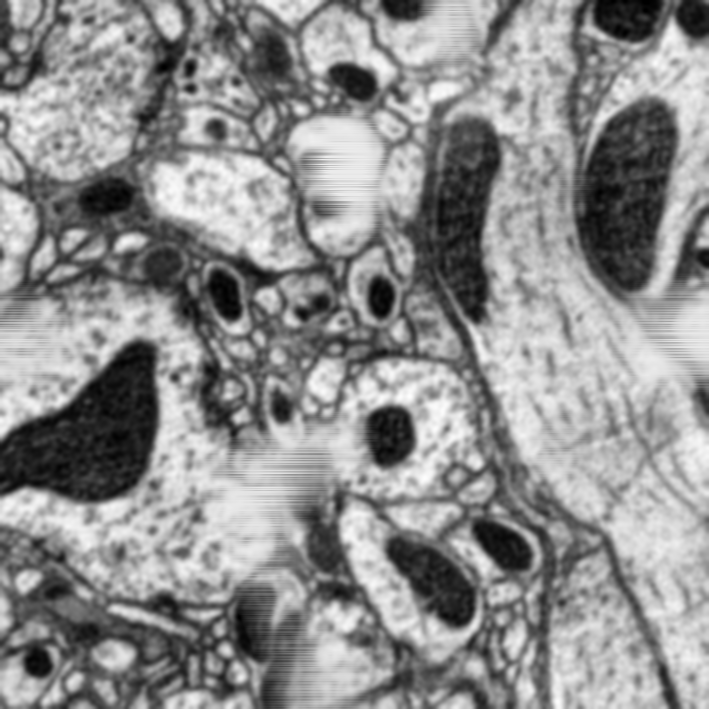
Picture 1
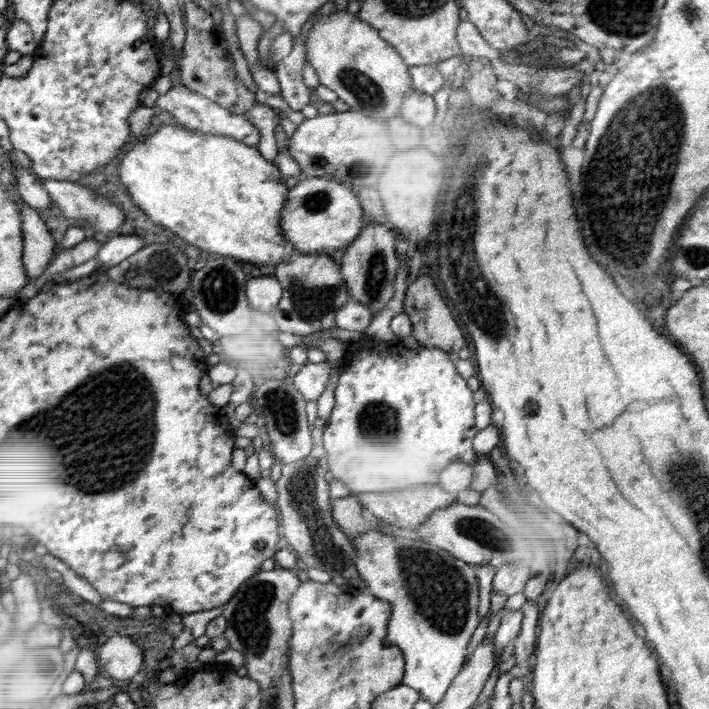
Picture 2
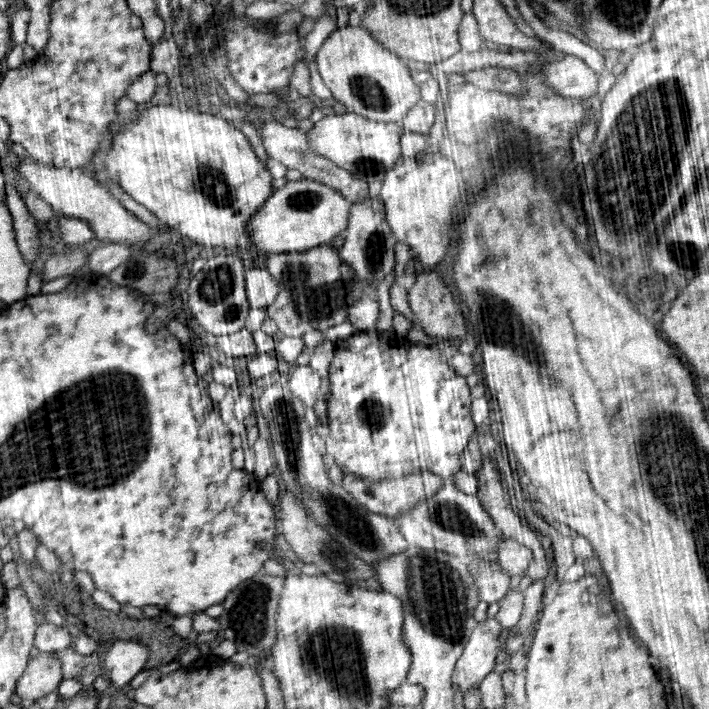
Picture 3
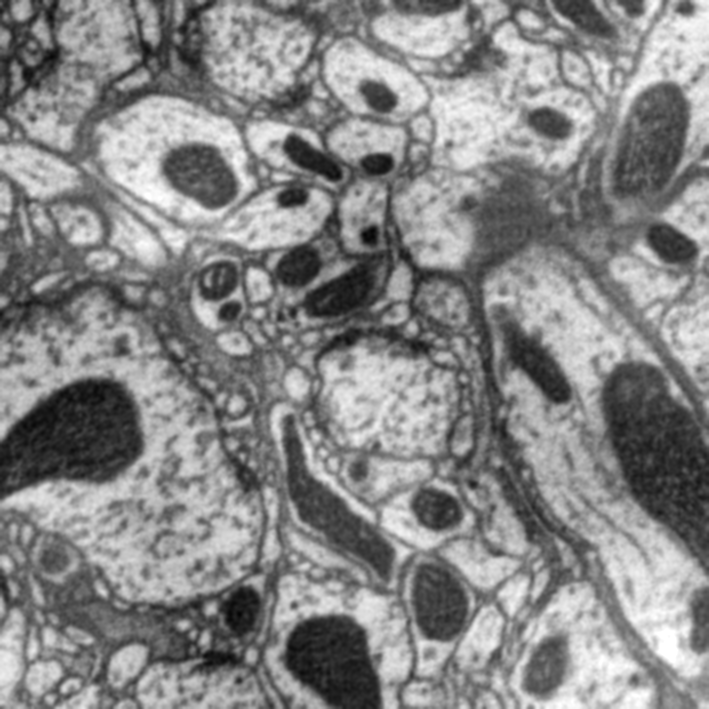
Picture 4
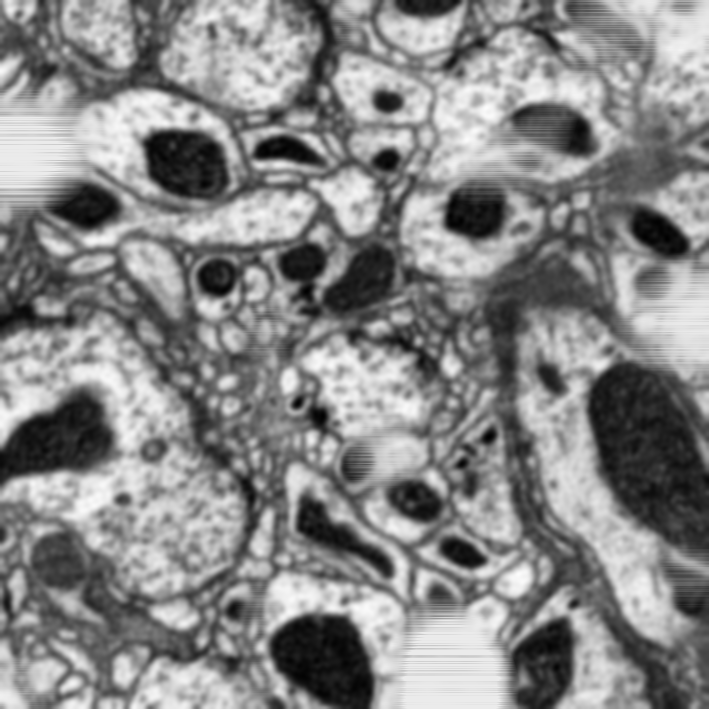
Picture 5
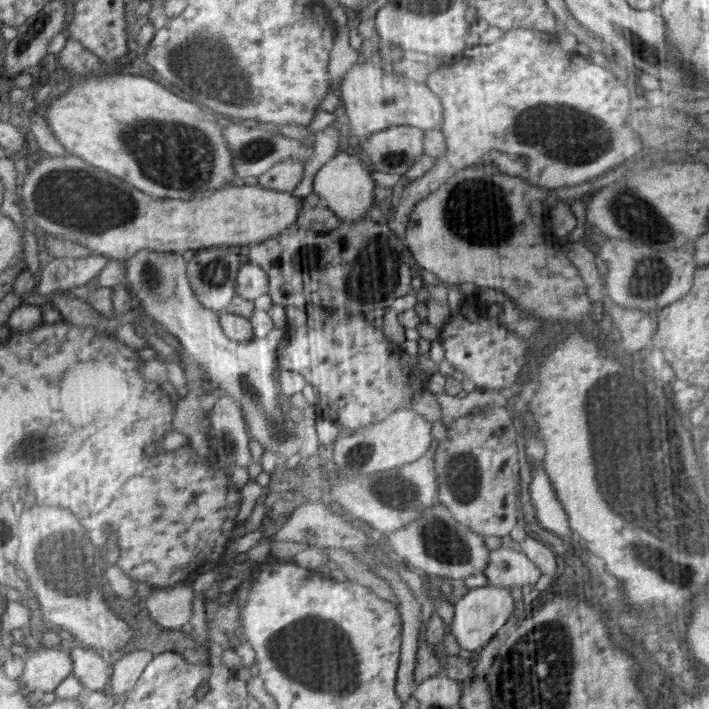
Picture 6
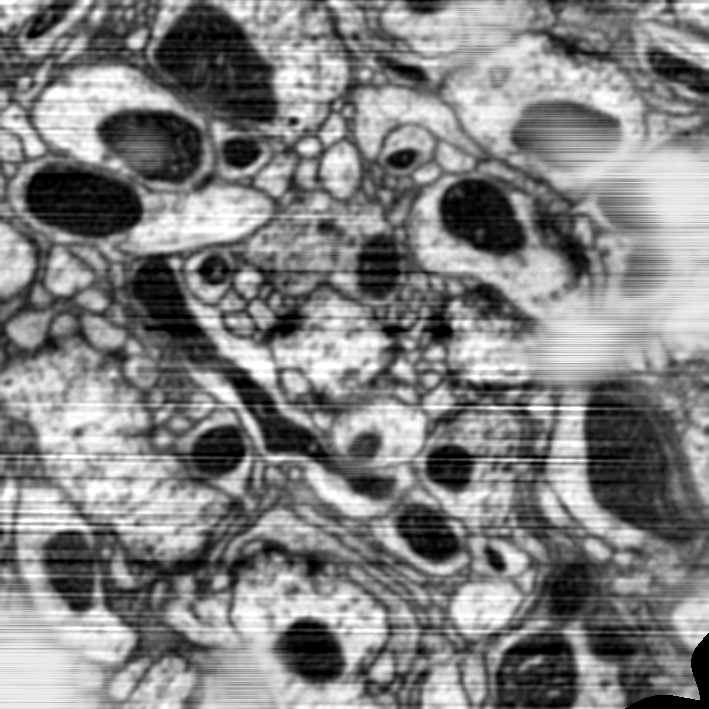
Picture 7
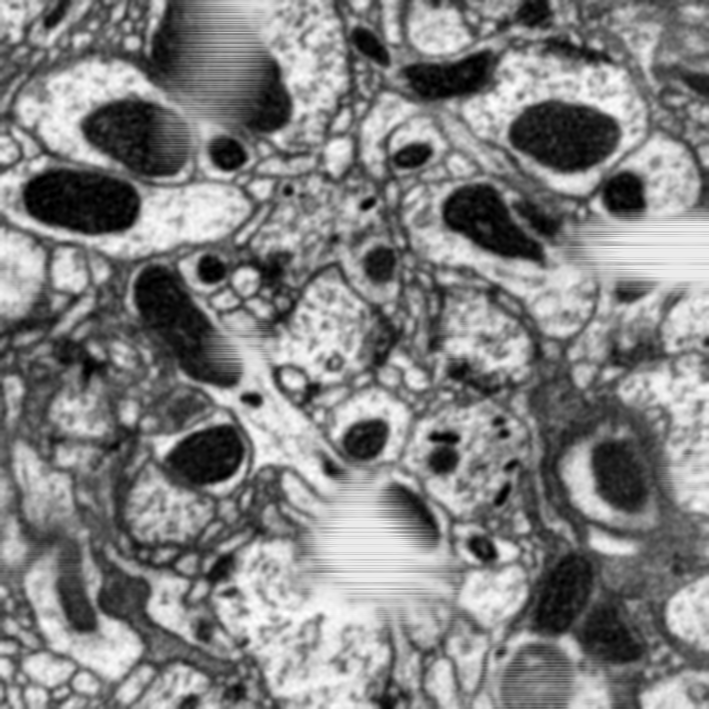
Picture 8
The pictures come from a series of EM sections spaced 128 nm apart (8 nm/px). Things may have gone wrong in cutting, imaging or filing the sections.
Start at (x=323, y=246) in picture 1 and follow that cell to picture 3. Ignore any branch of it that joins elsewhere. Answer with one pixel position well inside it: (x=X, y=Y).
(x=303, y=215)

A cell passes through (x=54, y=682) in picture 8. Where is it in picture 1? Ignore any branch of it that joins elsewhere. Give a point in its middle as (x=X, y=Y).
(x=21, y=677)

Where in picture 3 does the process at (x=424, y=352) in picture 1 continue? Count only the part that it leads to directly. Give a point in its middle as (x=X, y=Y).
(x=437, y=315)

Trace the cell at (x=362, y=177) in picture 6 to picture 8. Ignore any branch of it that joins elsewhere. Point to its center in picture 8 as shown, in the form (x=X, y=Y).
(x=338, y=154)

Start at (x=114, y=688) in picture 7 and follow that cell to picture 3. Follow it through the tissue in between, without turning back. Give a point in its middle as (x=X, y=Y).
(x=125, y=660)

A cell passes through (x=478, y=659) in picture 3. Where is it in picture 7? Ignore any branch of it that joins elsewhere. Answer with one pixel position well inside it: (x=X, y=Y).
(x=484, y=605)

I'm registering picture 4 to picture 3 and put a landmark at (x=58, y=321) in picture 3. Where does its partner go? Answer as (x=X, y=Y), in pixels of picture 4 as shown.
(x=58, y=321)

